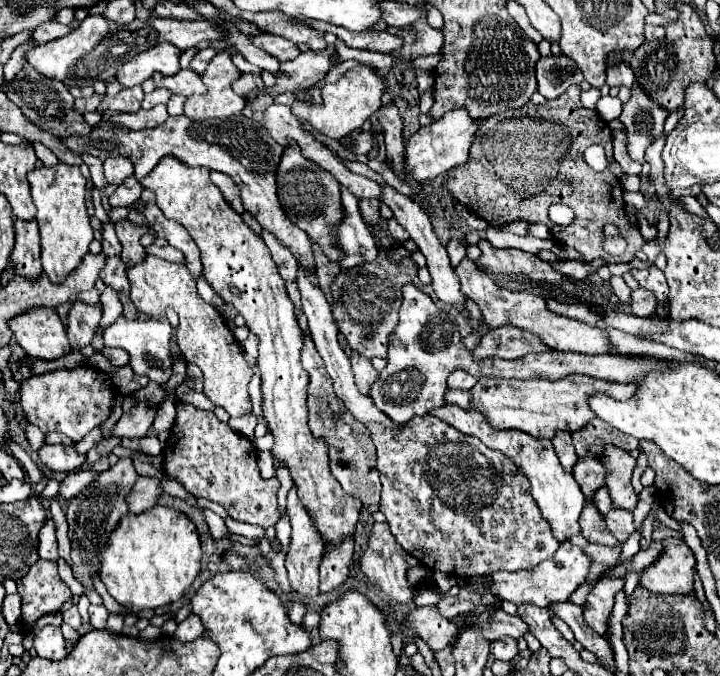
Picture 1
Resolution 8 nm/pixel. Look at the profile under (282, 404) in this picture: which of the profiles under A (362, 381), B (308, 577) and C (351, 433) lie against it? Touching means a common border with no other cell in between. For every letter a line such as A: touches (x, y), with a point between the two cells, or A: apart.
A: apart
B: touches (310, 514)
C: touches (312, 432)

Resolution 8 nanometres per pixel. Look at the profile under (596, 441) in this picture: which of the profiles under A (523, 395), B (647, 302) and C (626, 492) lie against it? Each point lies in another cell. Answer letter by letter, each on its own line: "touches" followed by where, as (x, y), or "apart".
A: touches (584, 426)
B: apart
C: touches (613, 445)

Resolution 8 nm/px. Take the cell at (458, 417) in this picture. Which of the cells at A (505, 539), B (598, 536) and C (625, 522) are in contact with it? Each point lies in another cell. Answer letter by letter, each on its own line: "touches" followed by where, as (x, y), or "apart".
A: touches (511, 461)
B: touches (580, 515)
C: apart

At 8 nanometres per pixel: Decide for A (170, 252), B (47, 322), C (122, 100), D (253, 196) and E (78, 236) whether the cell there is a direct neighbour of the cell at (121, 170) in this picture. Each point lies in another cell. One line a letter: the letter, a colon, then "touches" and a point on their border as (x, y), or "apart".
A: apart
B: apart
C: apart
D: touches (124, 156)
E: apart

